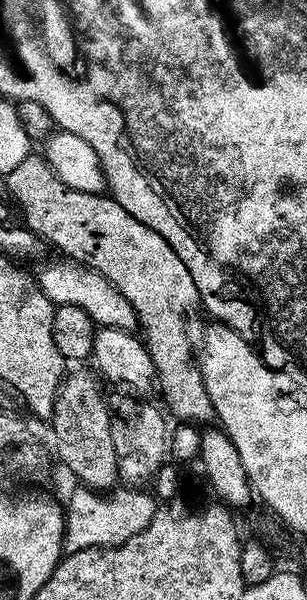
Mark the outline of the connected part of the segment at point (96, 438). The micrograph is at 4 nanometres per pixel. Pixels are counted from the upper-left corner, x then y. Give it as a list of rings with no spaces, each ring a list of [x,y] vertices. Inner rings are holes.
[[[91,370],[69,371],[56,390],[55,404],[52,409],[50,425],[56,442],[56,450],[61,462],[78,478],[79,483],[99,492],[106,492],[117,485],[117,458],[112,443],[112,415],[109,403],[104,398],[97,375]]]

